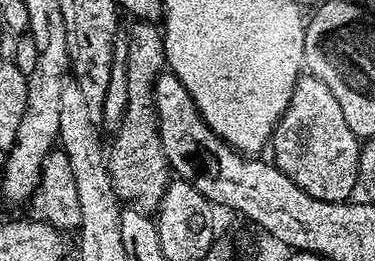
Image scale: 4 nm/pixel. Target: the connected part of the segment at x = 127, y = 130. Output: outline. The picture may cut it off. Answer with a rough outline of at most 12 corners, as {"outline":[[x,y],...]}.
{"outline":[[152,21],[127,28],[126,113],[106,158],[121,204],[157,210],[170,182],[152,85]]}

